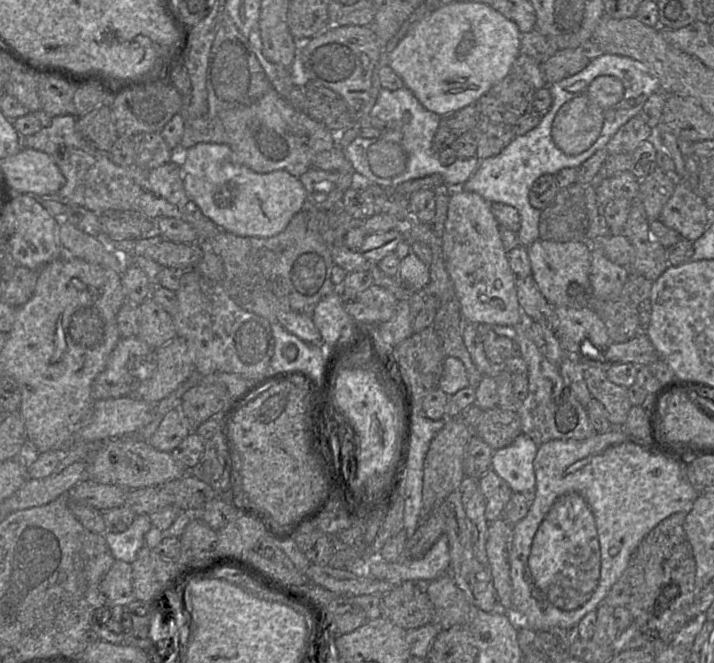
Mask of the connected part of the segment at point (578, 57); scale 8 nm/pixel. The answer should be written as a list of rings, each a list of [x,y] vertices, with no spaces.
[[[582,48],[559,49],[541,63],[541,71],[547,84],[550,85],[580,72],[589,61],[588,53]]]

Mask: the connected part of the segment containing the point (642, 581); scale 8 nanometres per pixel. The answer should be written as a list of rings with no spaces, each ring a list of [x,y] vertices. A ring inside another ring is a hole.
[[[678,512],[662,520],[639,543],[630,557],[621,579],[631,587],[627,609],[633,622],[646,635],[658,637],[670,616],[688,607],[696,596],[696,563],[692,547],[683,528],[687,512]]]

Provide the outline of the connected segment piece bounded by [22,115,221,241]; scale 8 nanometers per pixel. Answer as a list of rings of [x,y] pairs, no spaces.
[[[59,115],[52,117],[51,124],[37,133],[22,137],[22,147],[49,154],[65,177],[65,184],[56,193],[42,198],[60,201],[66,205],[78,205],[95,213],[107,211],[135,211],[150,219],[174,217],[189,223],[198,234],[198,241],[209,241],[220,228],[204,216],[186,195],[182,170],[178,162],[168,162],[149,169],[136,165],[122,167],[115,164],[108,153],[101,153],[87,146],[75,131],[77,117]]]

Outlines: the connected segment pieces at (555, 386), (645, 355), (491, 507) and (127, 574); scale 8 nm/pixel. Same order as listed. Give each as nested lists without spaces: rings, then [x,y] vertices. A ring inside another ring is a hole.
[[[523,320],[513,327],[517,328],[514,341],[528,369],[528,394],[517,410],[522,433],[529,436],[537,445],[551,440],[584,440],[591,437],[596,432],[589,421],[586,408],[565,386],[559,367],[549,362],[529,337],[528,321]]]
[[[644,331],[623,343],[610,342],[607,348],[597,355],[597,360],[586,361],[588,359],[583,355],[574,355],[573,358],[584,365],[584,370],[597,367],[605,371],[614,364],[633,363],[637,366],[648,366],[660,359]]]
[[[490,469],[478,479],[478,485],[485,501],[485,517],[492,522],[502,517],[503,510],[513,491],[508,483]]]
[[[115,560],[100,584],[106,605],[126,606],[136,598],[133,591],[133,573],[130,563]]]

